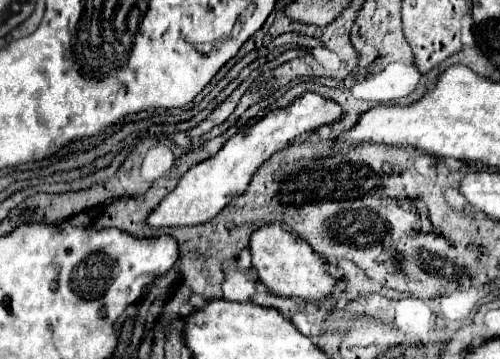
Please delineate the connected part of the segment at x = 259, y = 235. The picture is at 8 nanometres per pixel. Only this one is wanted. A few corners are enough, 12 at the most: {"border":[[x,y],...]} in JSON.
{"border":[[282,224],[258,228],[248,250],[278,296],[316,302],[334,290],[318,256]]}

